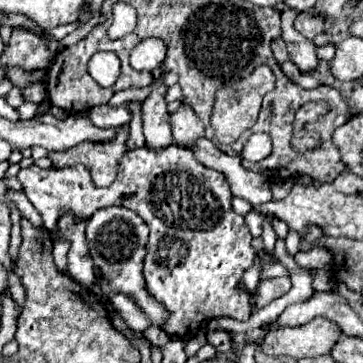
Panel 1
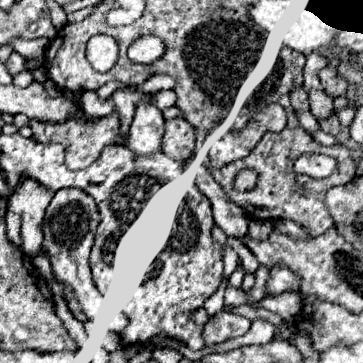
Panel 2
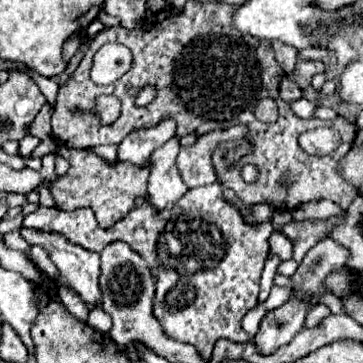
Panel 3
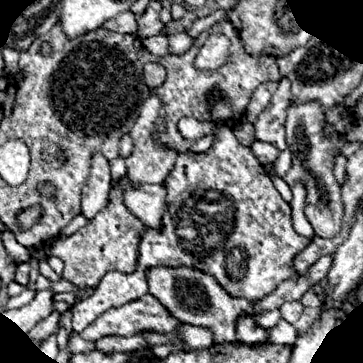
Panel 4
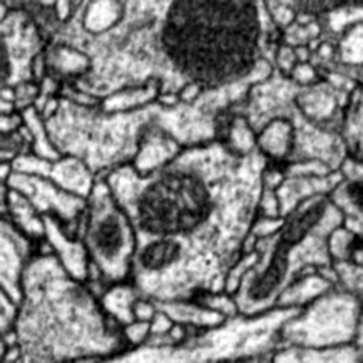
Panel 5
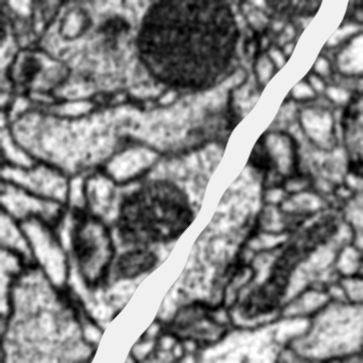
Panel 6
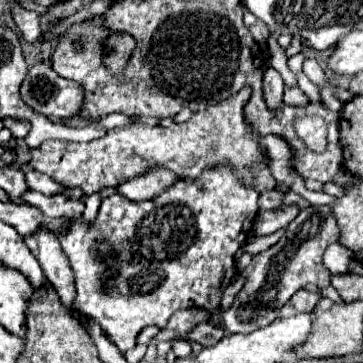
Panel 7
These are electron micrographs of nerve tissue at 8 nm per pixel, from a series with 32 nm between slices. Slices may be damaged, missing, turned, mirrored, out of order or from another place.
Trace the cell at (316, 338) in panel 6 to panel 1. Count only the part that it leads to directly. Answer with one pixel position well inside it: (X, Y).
(316, 340)

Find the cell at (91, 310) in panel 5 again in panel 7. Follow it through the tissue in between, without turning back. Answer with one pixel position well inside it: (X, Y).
(59, 355)

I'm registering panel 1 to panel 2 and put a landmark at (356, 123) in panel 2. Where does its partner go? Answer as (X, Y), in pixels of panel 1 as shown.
(340, 60)

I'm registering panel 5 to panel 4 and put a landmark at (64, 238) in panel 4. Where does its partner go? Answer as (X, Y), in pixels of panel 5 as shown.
(76, 101)

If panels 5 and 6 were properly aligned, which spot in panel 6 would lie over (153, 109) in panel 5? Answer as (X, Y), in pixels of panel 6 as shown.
(125, 113)

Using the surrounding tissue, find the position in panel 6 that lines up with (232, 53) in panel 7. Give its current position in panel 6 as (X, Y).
(227, 39)

